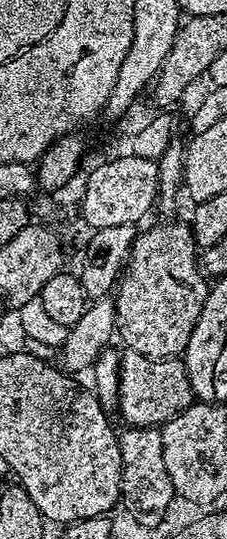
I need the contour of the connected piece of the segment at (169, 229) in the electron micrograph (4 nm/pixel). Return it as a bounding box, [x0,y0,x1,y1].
[115,222,210,360]

